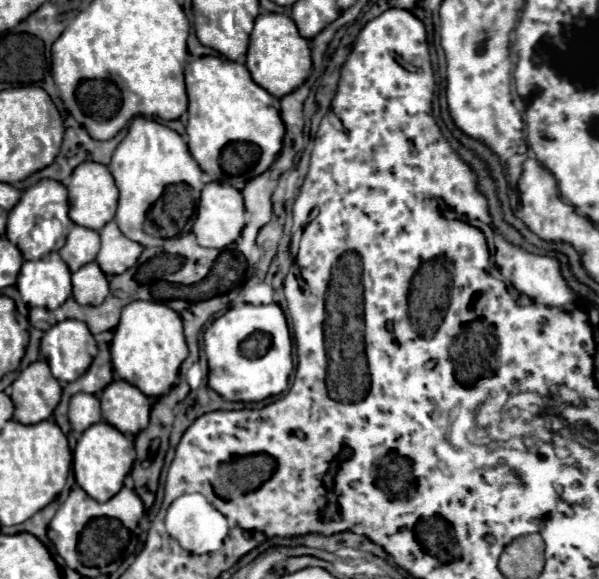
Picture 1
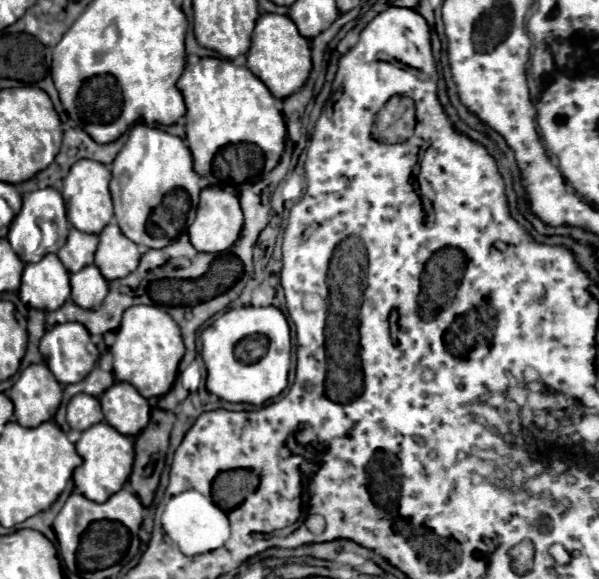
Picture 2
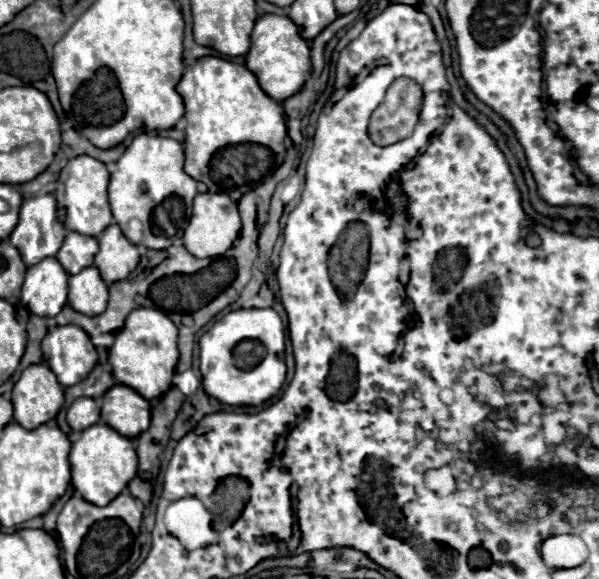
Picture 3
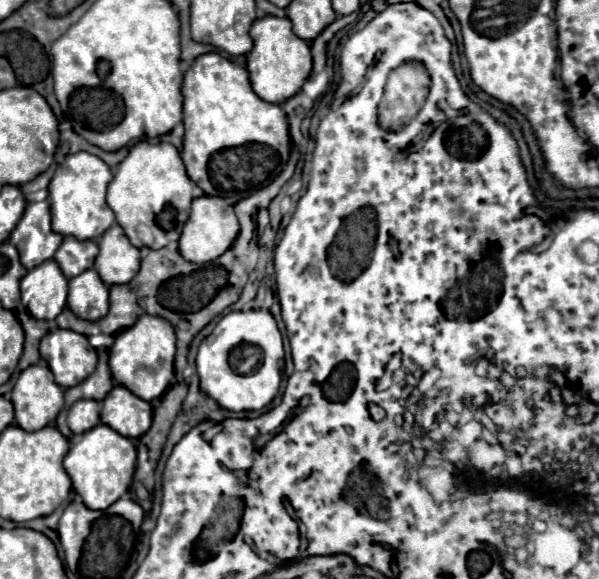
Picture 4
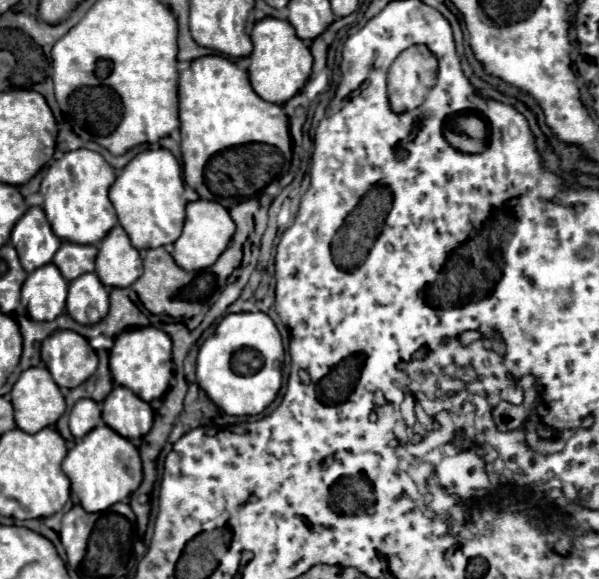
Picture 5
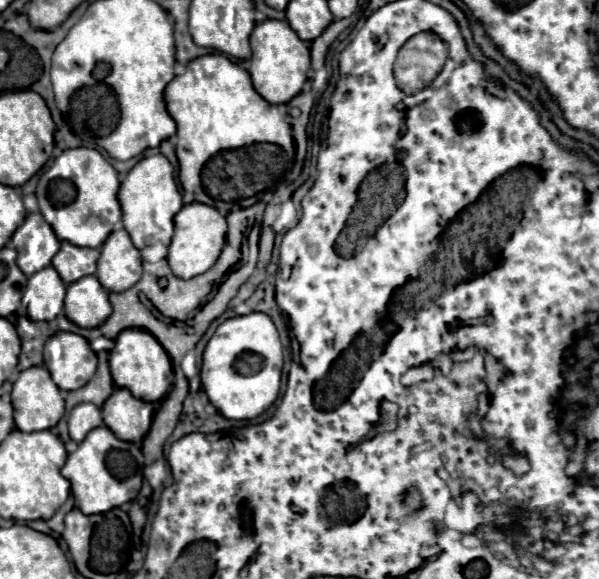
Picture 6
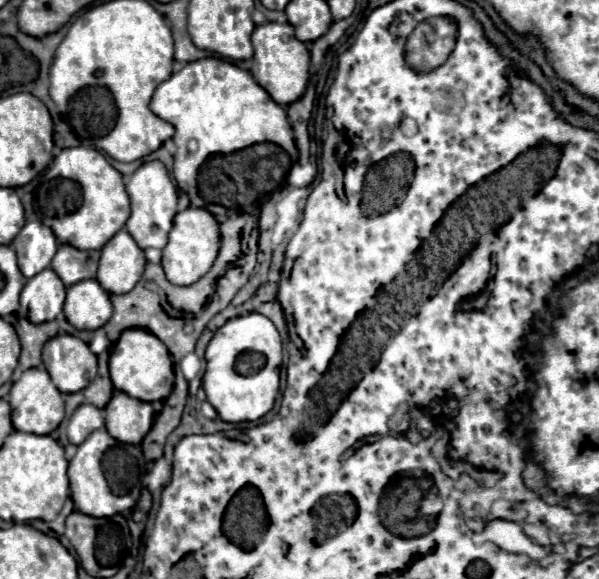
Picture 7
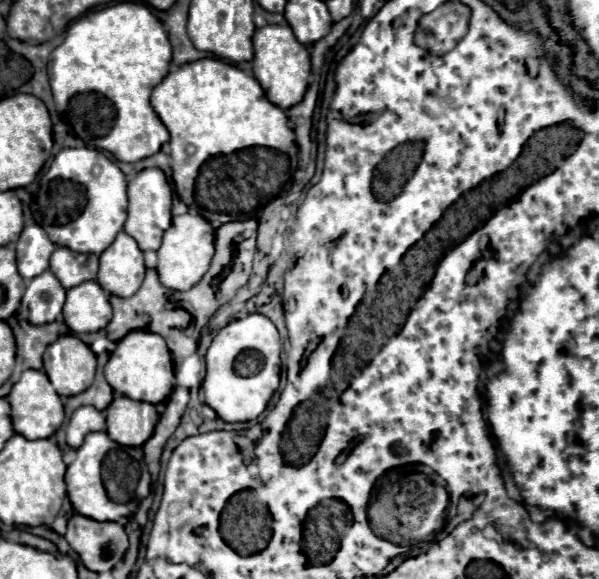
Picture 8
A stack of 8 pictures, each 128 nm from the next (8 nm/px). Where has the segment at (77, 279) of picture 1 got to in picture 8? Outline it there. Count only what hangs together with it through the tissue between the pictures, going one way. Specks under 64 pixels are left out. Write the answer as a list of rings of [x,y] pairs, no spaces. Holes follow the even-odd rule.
[[[84,282],[68,290],[64,304],[64,322],[76,334],[98,332],[112,320],[110,294],[100,288],[98,282]]]

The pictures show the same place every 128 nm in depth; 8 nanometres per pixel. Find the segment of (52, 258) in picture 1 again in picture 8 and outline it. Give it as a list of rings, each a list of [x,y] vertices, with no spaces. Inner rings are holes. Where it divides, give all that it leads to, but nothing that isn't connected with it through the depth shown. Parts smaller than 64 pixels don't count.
[[[50,270],[32,278],[21,301],[21,307],[27,308],[27,321],[31,324],[54,322],[64,306],[66,290],[52,276]]]

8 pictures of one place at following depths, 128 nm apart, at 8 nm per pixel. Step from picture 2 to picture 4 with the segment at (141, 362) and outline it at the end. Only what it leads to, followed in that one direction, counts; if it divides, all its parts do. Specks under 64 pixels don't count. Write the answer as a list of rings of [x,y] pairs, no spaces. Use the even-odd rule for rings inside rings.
[[[140,316],[138,322],[116,334],[116,344],[110,350],[110,370],[112,378],[118,384],[124,384],[130,392],[136,392],[142,400],[160,398],[170,380],[174,378],[174,354],[176,354],[176,336],[174,328],[158,316]]]

